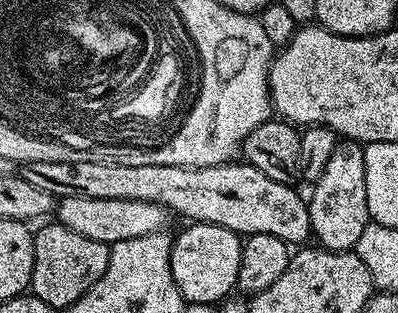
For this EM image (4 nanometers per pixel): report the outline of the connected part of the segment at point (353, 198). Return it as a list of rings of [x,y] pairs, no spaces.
[[[355,141],[337,142],[322,177],[311,188],[308,199],[312,235],[319,246],[327,251],[350,251],[358,245],[362,231],[370,222],[366,205],[366,165],[364,147]]]

